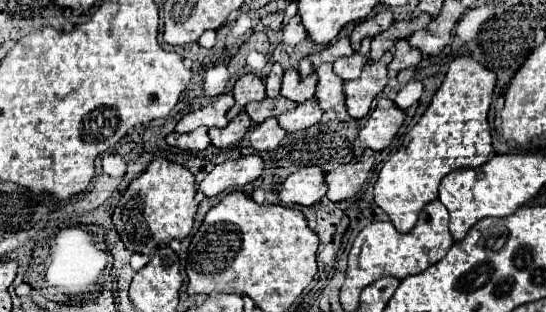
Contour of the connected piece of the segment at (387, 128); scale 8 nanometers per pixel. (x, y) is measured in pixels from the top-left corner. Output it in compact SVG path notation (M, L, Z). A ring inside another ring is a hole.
M378 99L368 123L360 129L358 139L372 151L382 151L392 143L402 123L404 111L398 109L390 99Z

